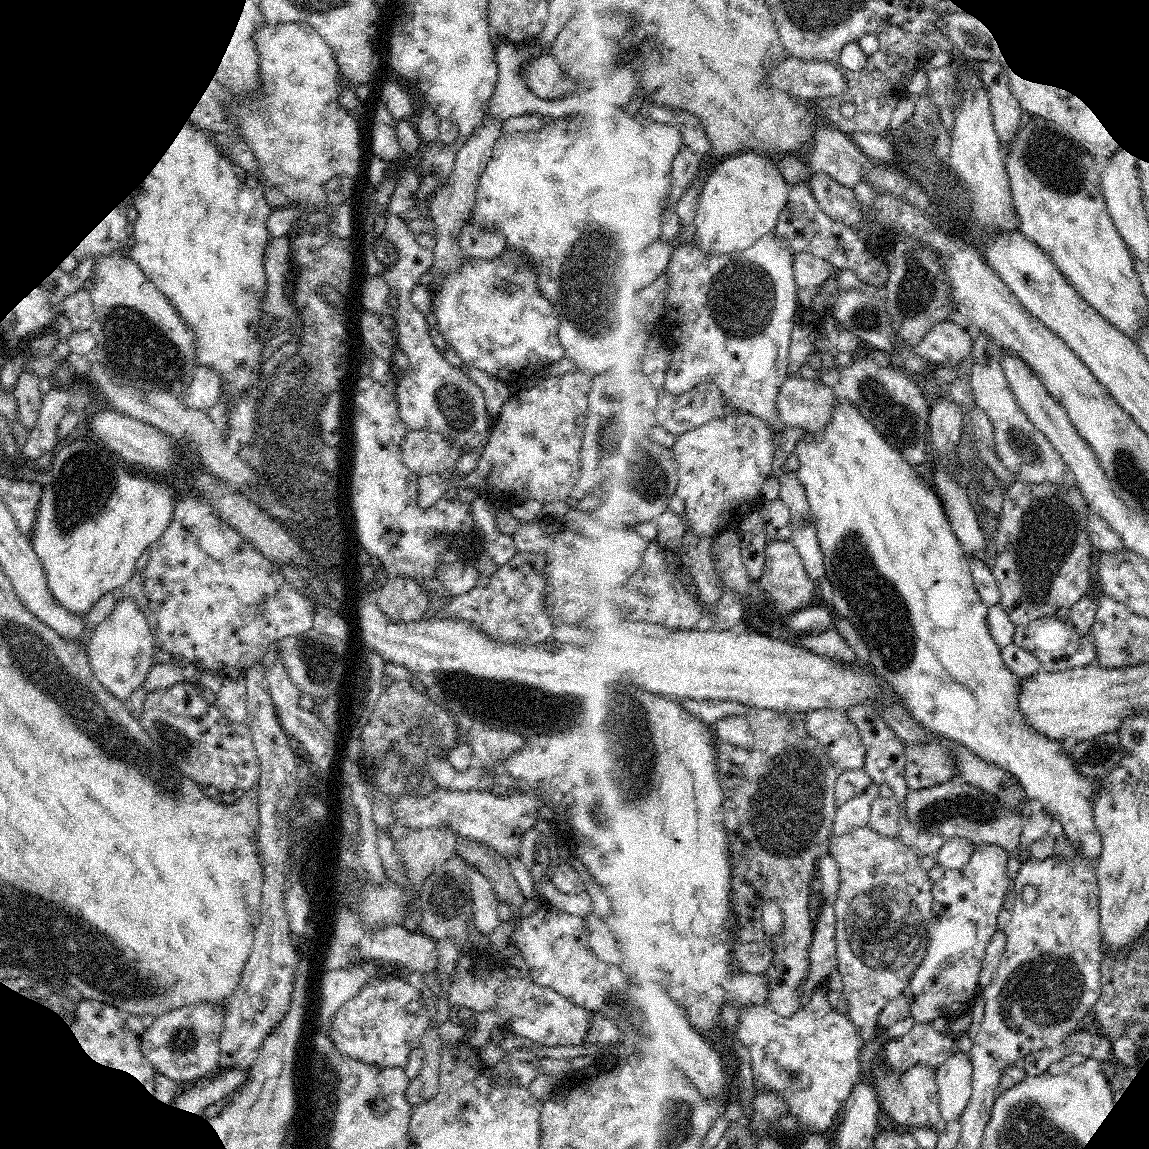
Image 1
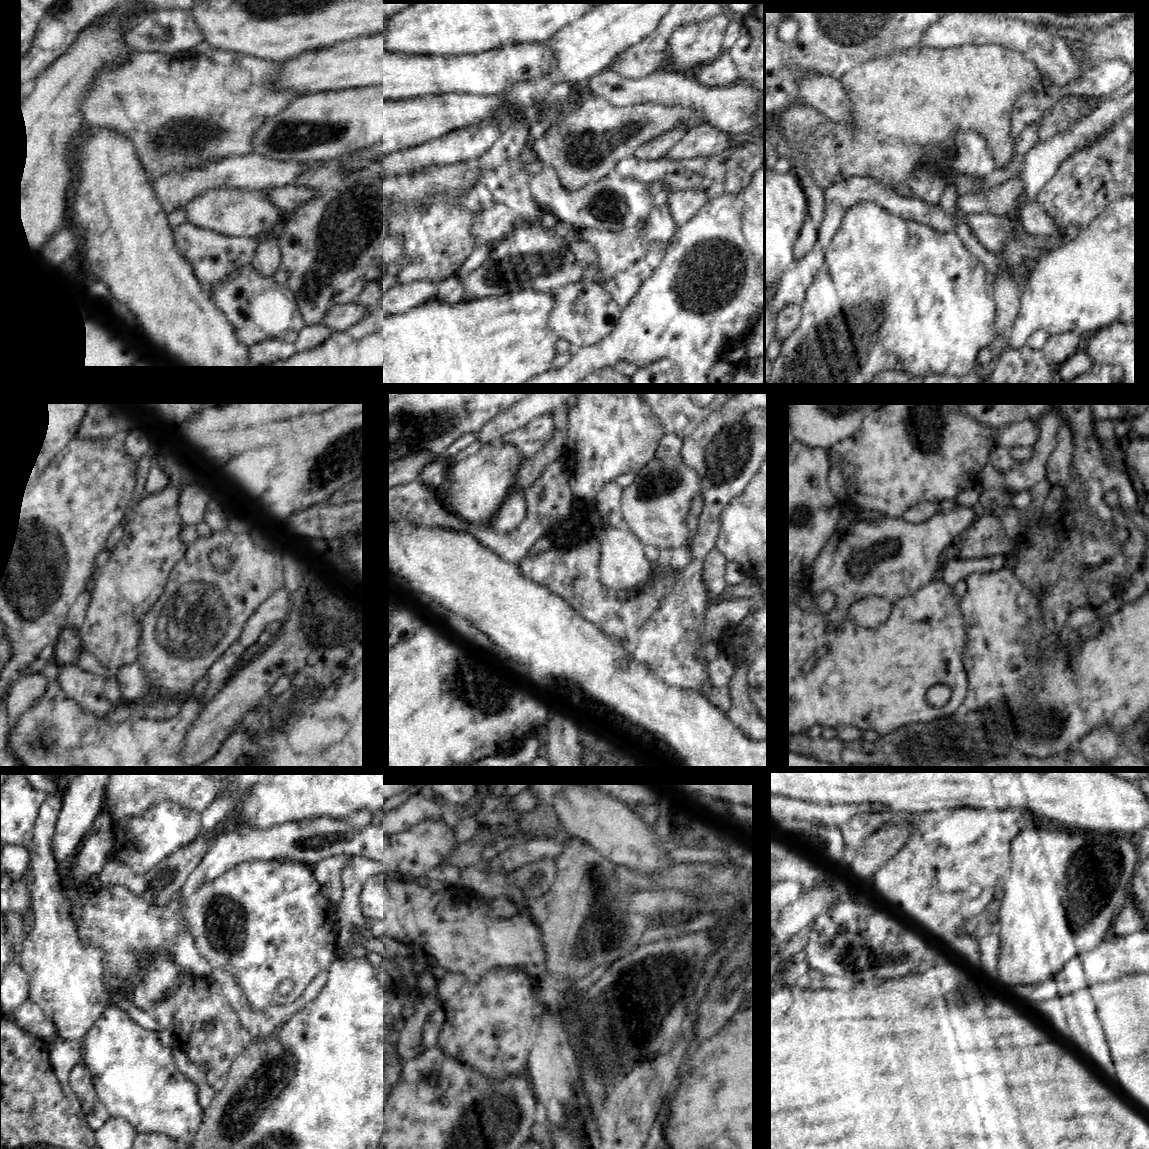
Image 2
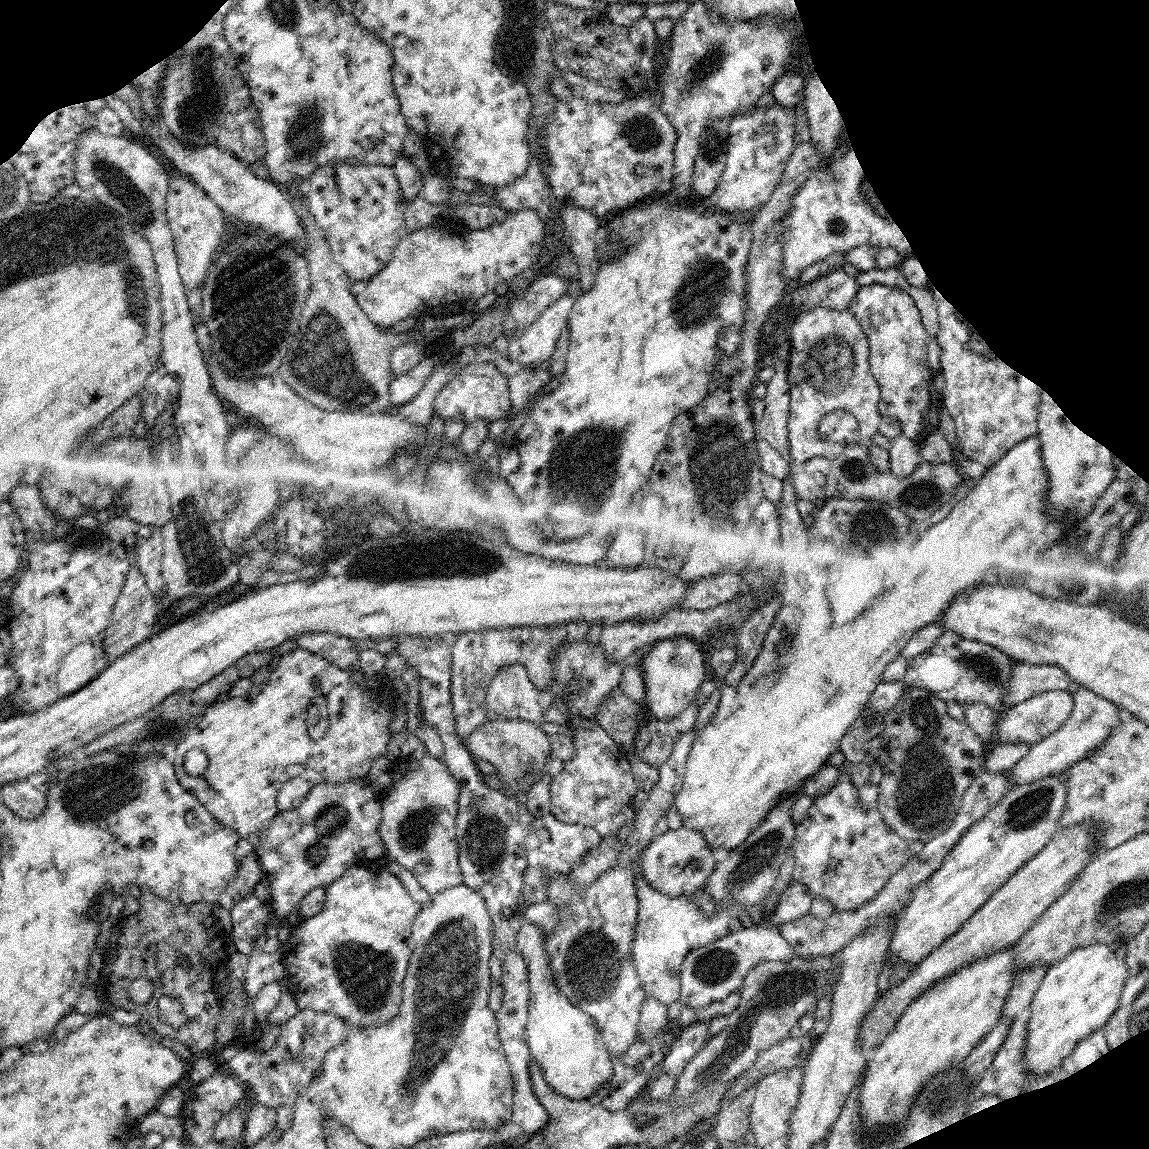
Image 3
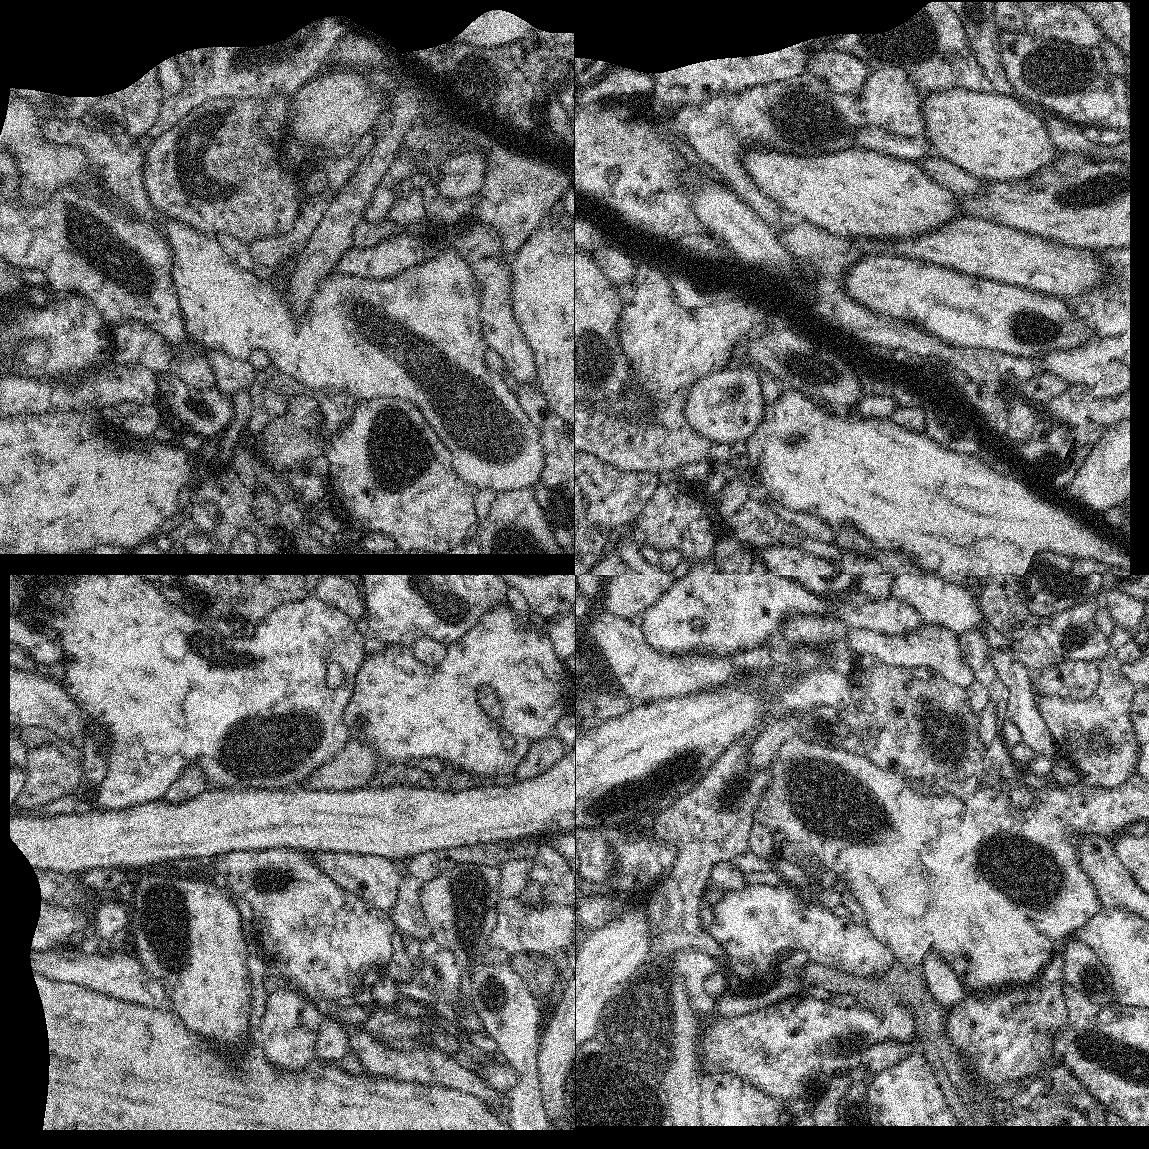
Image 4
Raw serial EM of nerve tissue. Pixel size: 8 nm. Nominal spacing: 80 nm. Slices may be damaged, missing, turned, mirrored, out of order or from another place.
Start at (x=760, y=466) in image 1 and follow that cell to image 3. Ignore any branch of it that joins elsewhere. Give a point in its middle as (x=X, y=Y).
(x=597, y=788)

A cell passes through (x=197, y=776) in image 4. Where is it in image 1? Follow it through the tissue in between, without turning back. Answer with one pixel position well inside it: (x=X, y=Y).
(x=205, y=391)

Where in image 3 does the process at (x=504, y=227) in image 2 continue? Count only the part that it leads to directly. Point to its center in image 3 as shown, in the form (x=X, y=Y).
(x=795, y=901)

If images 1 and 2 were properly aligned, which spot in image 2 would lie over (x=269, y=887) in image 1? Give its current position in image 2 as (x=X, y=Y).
(x=700, y=1026)

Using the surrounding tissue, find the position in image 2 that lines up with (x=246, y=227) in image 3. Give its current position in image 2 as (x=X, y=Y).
(x=584, y=1084)

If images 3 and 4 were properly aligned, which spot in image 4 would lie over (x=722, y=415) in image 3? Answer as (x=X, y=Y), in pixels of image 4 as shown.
(x=968, y=777)

